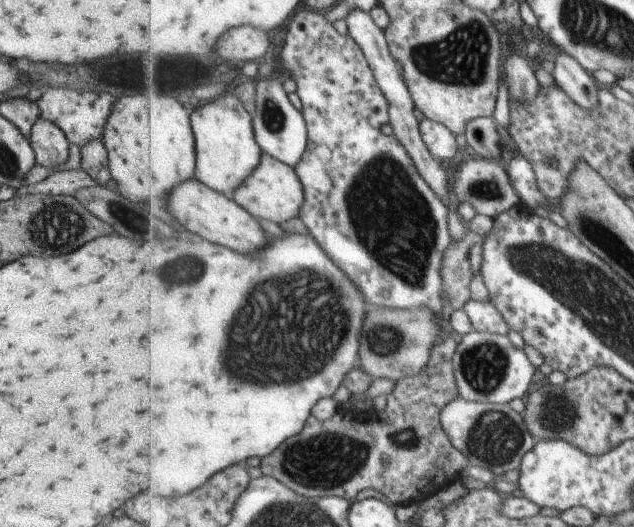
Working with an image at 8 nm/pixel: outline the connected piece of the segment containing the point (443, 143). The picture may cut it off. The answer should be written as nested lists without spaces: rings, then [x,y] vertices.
[[[425,117],[419,122],[419,127],[424,142],[438,160],[445,164],[461,158],[462,149],[458,146],[456,135],[445,124]]]

